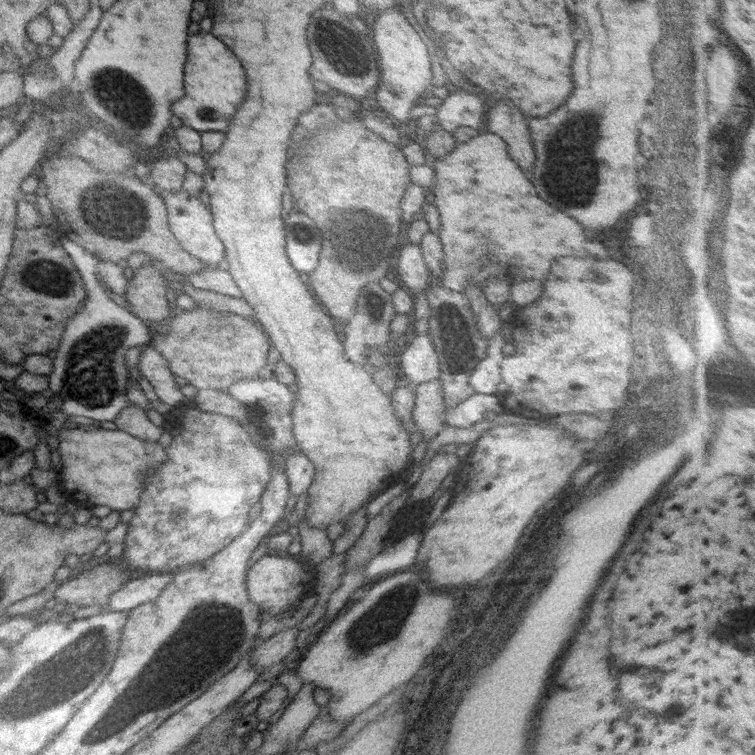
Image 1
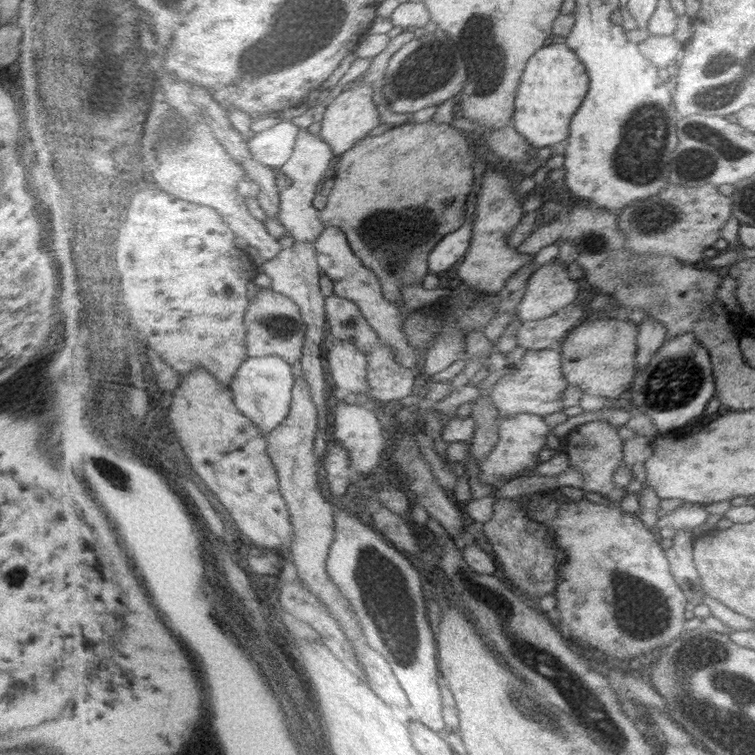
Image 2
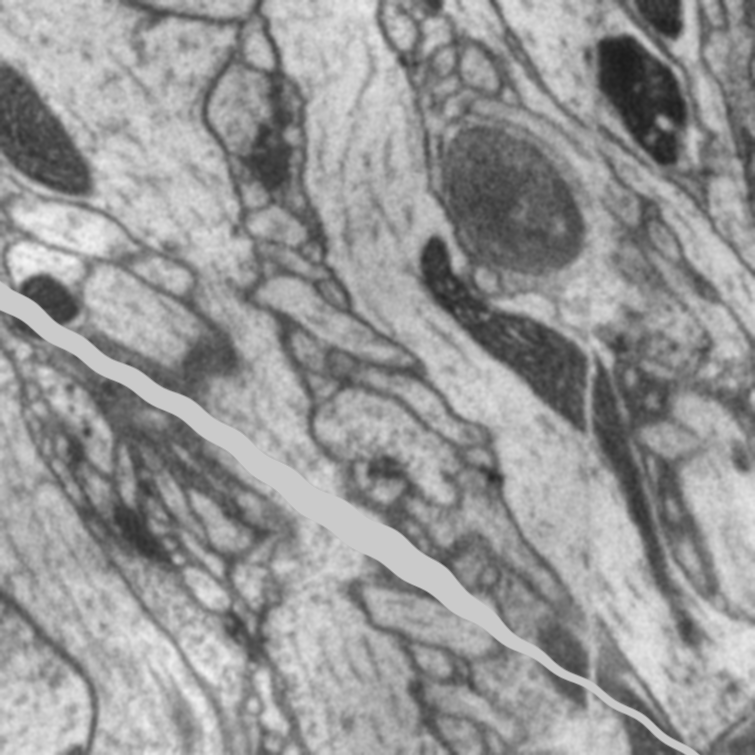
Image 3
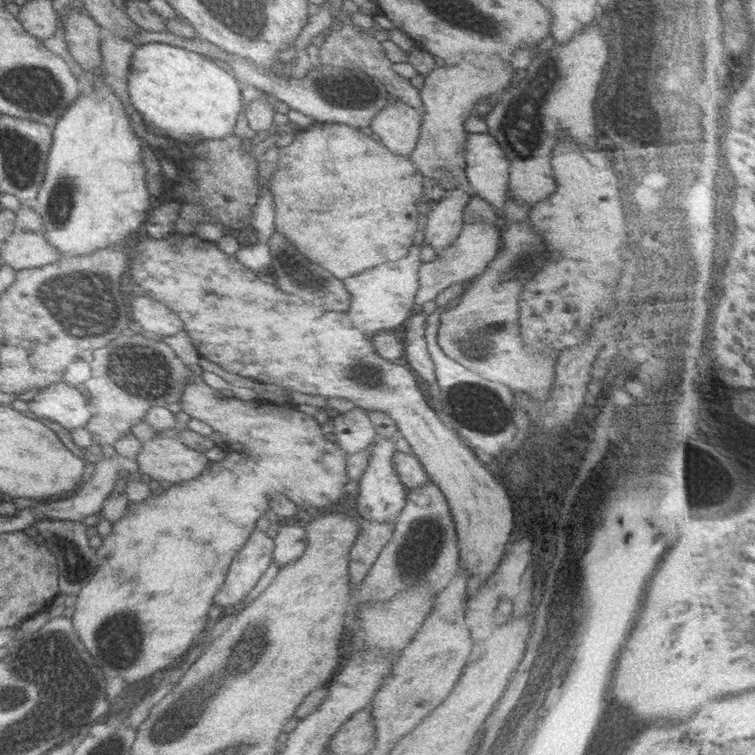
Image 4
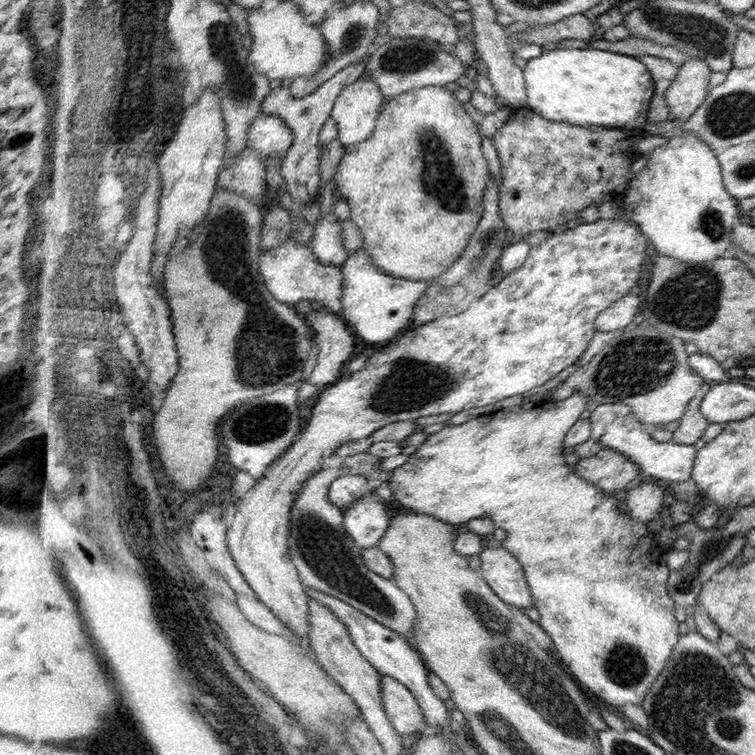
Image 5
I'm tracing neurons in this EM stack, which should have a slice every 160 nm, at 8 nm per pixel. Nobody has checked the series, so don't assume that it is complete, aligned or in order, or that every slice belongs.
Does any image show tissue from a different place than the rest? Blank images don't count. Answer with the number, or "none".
3

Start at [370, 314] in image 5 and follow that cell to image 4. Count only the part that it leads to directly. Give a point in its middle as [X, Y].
[381, 301]

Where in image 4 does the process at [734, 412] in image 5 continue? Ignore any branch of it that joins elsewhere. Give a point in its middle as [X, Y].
[60, 404]

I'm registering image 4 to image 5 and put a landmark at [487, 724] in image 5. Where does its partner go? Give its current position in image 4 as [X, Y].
[263, 738]

